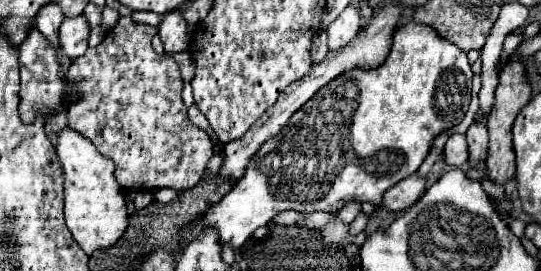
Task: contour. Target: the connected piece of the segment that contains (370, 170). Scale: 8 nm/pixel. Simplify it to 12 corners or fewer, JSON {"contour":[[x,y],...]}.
{"contour":[[399,27],[319,89],[181,247],[285,209],[379,207],[471,103],[467,55]]}

